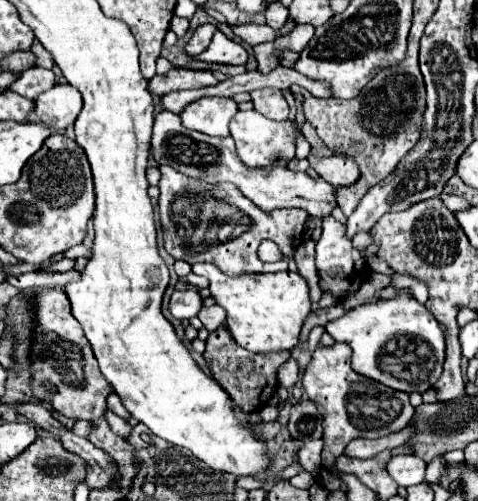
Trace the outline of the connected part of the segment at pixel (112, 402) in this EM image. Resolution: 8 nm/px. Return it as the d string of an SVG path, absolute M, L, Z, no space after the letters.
M111 393L111 395L107 397L107 409L109 409L109 411L113 411L115 415L119 415L119 417L121 417L121 419L125 419L125 421L127 421L127 419L131 419L131 415L127 413L127 409L119 403L119 395L115 395L115 393Z

